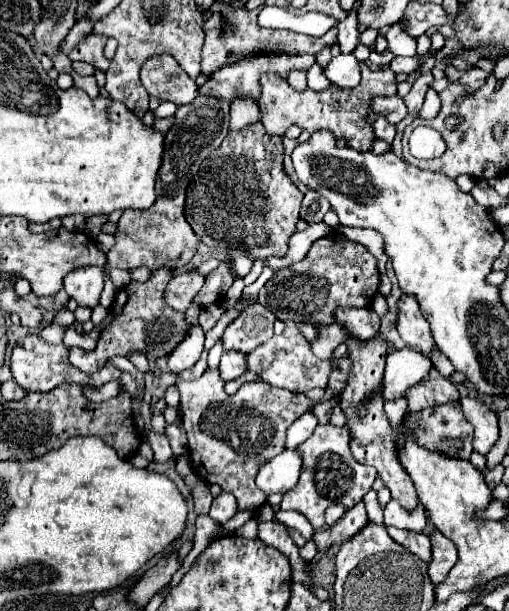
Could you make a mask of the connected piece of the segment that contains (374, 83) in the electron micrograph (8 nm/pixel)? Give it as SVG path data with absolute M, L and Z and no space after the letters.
M361 64L361 82L355 88L335 88L329 86L321 92L305 90L297 92L293 90L281 76L277 74L263 74L259 84L259 112L261 112L261 124L265 126L267 134L271 136L283 136L289 126L299 126L309 132L329 130L335 134L335 138L345 138L349 148L355 148L359 152L369 152L373 148L373 128L367 122L367 116L371 112L371 100L377 96L395 96L397 94L397 80L395 72L391 68L379 68L369 70L367 64Z

